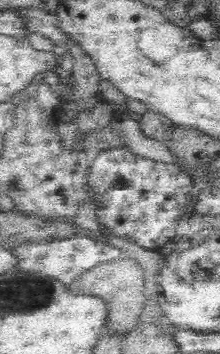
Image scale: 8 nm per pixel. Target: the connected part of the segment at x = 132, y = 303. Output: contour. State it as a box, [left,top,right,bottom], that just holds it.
[70,257,148,334]

